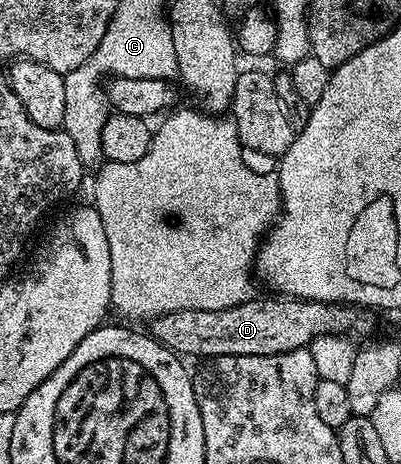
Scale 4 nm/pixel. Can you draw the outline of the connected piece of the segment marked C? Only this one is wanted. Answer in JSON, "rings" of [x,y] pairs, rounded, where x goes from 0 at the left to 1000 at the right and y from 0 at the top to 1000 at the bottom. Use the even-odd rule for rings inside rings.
{"rings":[[[282,34],[282,58],[267,54],[272,75],[257,71],[257,88],[247,88],[247,106],[227,114],[227,123],[207,140],[162,159],[165,179],[165,252],[157,280],[187,304],[187,321],[197,328],[204,362],[242,364],[254,358],[257,269],[272,259],[277,233],[257,194],[264,166],[307,170],[409,170],[431,175],[444,168],[436,131],[436,88],[421,93],[411,75],[392,75],[392,58],[382,50],[362,50],[362,41],[332,41],[332,50],[292,50]]]}

